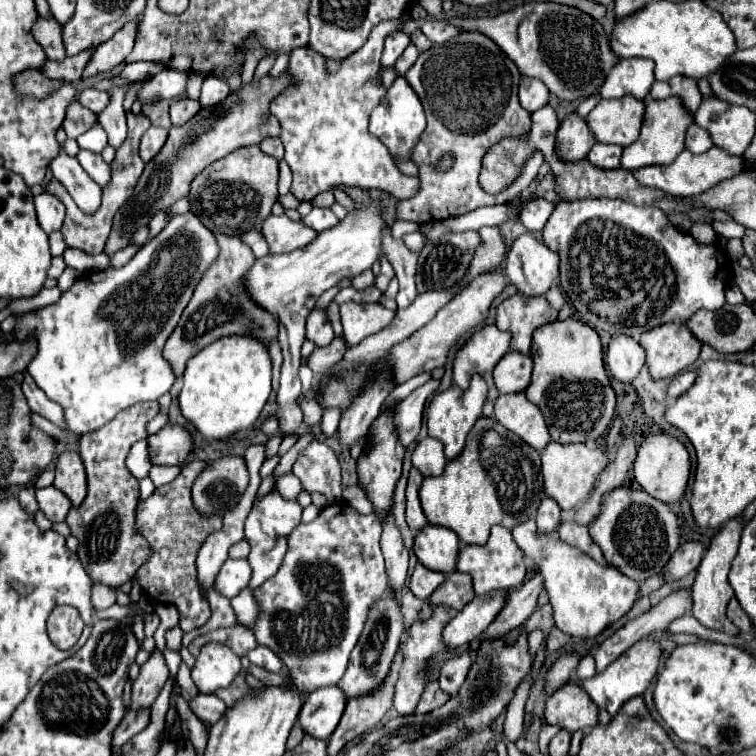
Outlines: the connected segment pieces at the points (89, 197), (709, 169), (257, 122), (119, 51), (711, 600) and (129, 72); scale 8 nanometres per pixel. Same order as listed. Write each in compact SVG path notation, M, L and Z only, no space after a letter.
M60 151L60 155L52 159L50 169L54 177L68 189L70 197L82 213L92 215L100 209L102 187L90 179L90 175L80 167L76 157L70 157L64 151Z
M712 147L710 151L706 151L702 155L694 155L688 149L684 149L670 165L640 167L632 173L636 175L636 181L644 187L656 187L656 189L660 189L672 197L694 197L694 195L700 195L700 193L708 191L710 187L718 185L720 181L732 179L732 175L738 175L740 169L742 169L742 159L728 155L726 151L722 151L718 147Z
M264 75L260 81L250 81L242 87L238 93L230 93L224 103L218 103L216 107L202 107L194 119L184 123L184 127L172 127L168 133L168 139L156 159L146 163L146 169L132 193L132 199L120 207L116 213L110 237L106 241L104 253L114 255L118 249L126 247L132 233L138 227L148 225L148 219L156 215L156 211L166 209L180 197L188 195L188 187L192 179L202 173L210 163L222 159L230 151L246 145L256 145L266 137L278 137L280 135L280 123L272 119L268 111L268 103L276 99L276 91L284 87L284 75L272 77Z
M130 21L118 33L114 33L106 43L102 43L90 57L90 61L82 73L82 79L104 73L104 71L112 71L114 67L118 67L124 61L124 57L132 51L136 27L138 27L138 23Z
M740 517L728 521L720 533L714 535L700 567L698 567L698 573L696 573L696 579L694 579L694 585L692 585L692 599L694 599L694 617L708 629L714 629L714 631L720 631L720 633L728 633L728 635L738 635L736 631L736 625L726 617L726 605L728 601L732 599L734 591L728 583L728 573L730 573L730 565L732 565L732 559L736 557L736 551L738 551L738 543L740 543L740 533L742 533L742 525L740 525Z
M146 61L146 63L130 63L122 69L120 77L128 79L130 83L134 81L140 81L140 79L148 79L152 75L158 75L160 71L164 69L162 63L152 63L152 61Z

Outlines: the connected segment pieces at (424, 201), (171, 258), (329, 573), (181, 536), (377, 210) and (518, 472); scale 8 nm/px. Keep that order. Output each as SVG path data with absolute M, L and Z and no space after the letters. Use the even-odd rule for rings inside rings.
M462 31L448 43L432 45L428 51L420 53L418 61L404 77L424 105L428 127L420 143L412 149L412 161L420 169L420 191L414 199L398 201L398 219L422 225L432 219L462 215L484 205L510 203L536 179L544 163L542 151L536 151L536 155L528 159L524 173L504 195L488 195L478 185L484 153L502 137L528 133L532 123L530 113L518 105L520 71L490 37L480 31ZM444 153L452 153L456 163L450 171L436 173L434 163Z
M194 213L178 215L124 267L88 271L80 275L68 291L62 293L60 301L38 309L36 313L22 315L14 327L16 339L24 341L28 335L32 335L38 341L38 355L30 361L28 373L48 399L62 405L68 431L96 431L112 421L118 411L140 401L156 401L160 395L170 391L176 381L176 373L162 355L164 343L176 329L176 323L188 305L196 283L216 255L216 239L198 221L198 217Z
M346 503L328 505L312 523L302 523L300 527L296 527L296 531L292 531L292 535L288 537L288 551L280 569L276 571L276 575L272 575L272 579L254 589L256 601L262 601L264 607L260 623L256 623L254 627L258 645L272 649L282 659L292 683L306 693L338 683L338 679L346 671L350 651L360 639L360 631L364 631L368 611L388 589L384 557L380 551L380 535L382 523L374 513L360 515Z
M190 461L186 465L182 465L182 471L180 475L168 483L168 485L162 485L158 487L148 499L144 499L142 503L138 503L138 511L136 511L136 533L138 535L144 535L144 539L148 541L150 549L152 549L152 555L148 559L148 563L144 567L140 567L140 571L136 573L136 579L144 591L144 595L154 601L154 603L170 603L170 605L176 605L178 611L180 611L180 617L182 617L182 627L186 625L188 631L194 631L198 627L202 627L208 617L210 617L210 607L208 607L208 601L202 597L198 585L196 585L196 553L200 549L200 545L204 543L204 539L218 531L222 527L222 517L202 517L194 503L192 503L192 483L194 479L200 475L200 471L206 467L204 461Z
M380 199L370 201L364 207L356 207L336 227L322 231L306 247L296 249L292 253L284 253L284 255L260 257L256 259L252 269L244 275L244 283L248 287L250 297L260 307L270 311L280 325L278 343L284 353L284 365L282 365L280 391L276 395L276 403L278 403L278 421L280 421L282 437L294 435L302 427L302 409L298 407L296 401L302 391L300 379L298 379L298 367L300 367L300 347L304 343L306 317L314 309L316 299L326 289L334 287L342 279L362 275L382 255L380 235L384 233L384 227L386 227L384 213L386 213L386 205Z
M480 417L468 433L464 451L446 463L442 475L424 477L420 487L420 501L428 521L452 529L468 545L484 545L492 525L512 529L532 519L542 495L540 453L492 417Z

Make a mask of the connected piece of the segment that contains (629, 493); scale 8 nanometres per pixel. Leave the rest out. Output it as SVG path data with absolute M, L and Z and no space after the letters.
M618 487L604 495L600 515L588 525L588 531L592 541L600 545L606 561L634 581L658 575L680 545L676 513L666 503L630 487Z

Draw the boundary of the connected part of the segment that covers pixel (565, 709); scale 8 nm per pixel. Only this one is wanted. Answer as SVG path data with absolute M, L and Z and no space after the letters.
M570 679L560 691L554 691L544 705L544 719L548 725L560 725L574 733L576 729L590 729L598 723L598 707L576 687L578 681Z

